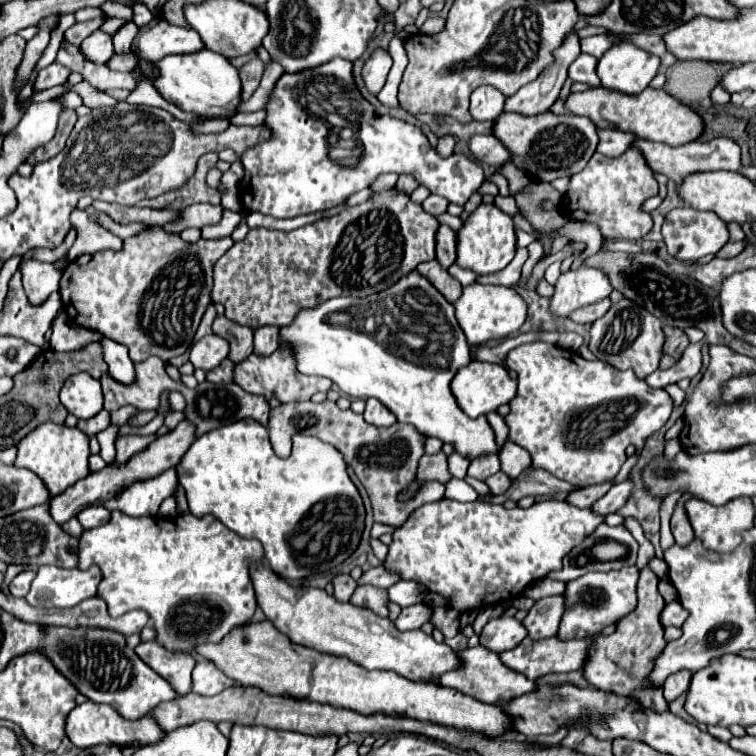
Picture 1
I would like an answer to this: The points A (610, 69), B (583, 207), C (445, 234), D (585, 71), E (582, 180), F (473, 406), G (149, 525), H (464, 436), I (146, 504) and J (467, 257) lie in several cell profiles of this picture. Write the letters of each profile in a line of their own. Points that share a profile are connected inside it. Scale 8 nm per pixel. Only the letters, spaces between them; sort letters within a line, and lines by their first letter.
A
B E
C
D
F
G
H
I
J

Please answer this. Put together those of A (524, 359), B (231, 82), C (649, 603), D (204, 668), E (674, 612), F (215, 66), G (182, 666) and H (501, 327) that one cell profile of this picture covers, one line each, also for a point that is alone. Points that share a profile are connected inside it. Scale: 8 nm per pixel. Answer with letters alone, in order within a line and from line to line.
A
B F
C
D
E
G
H

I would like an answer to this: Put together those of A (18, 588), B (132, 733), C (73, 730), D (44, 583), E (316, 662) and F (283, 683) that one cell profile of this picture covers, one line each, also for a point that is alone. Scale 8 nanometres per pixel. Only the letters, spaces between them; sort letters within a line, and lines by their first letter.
A
B C
D
E F

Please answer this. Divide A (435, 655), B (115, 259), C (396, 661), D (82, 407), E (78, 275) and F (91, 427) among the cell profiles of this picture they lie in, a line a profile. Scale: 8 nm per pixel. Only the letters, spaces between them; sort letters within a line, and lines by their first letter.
A C
B E
D
F

